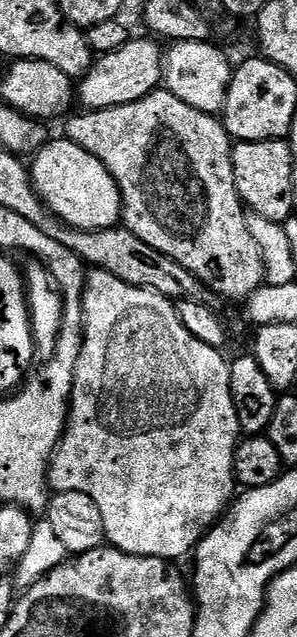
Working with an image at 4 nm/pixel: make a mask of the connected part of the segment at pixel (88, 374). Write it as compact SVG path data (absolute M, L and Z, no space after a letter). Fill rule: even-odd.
M97 268L91 269L89 273L90 278L88 274L82 290L84 341L78 357L78 367L74 373L70 417L66 420L66 433L62 435L62 441L52 459L52 469L48 474L49 481L57 493L84 492L84 496L92 496L92 500L96 500L96 508L100 508L100 516L104 516L106 542L113 549L123 550L125 554L138 554L142 558L178 560L174 558L184 557L189 550L191 553L214 529L219 519L227 513L235 497L234 454L238 451L240 431L236 404L232 400L230 387L230 362L222 359L221 349L196 340L196 336L192 336L192 332L184 328L178 315L178 307L171 299L157 294L154 290L142 290L139 286L130 286L124 280Z

